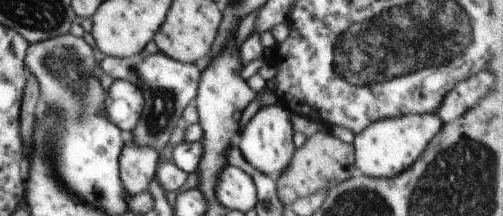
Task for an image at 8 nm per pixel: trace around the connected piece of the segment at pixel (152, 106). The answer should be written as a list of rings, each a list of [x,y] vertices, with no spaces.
[[[160,50],[147,57],[143,55],[143,52],[124,58],[106,55],[102,56],[101,66],[110,81],[114,76],[116,64],[134,64],[130,72],[138,74],[136,78],[142,82],[140,86],[144,90],[144,110],[139,123],[133,128],[132,140],[139,145],[153,146],[160,151],[168,144],[174,128],[182,123],[182,114],[186,106],[193,103],[197,97],[201,71],[196,67],[196,63],[178,62]]]

